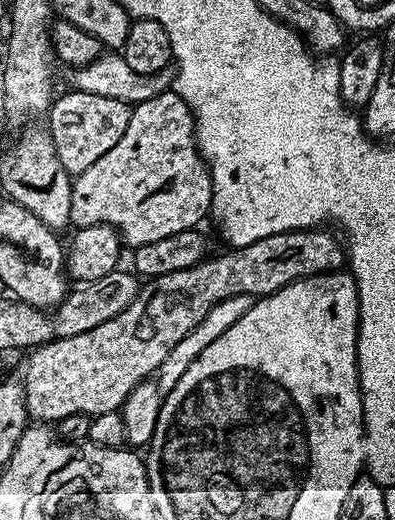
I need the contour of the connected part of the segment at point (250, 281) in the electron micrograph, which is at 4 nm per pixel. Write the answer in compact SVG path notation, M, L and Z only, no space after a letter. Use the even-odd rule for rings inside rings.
M315 227L268 235L264 239L256 239L256 243L251 245L226 251L230 253L211 256L194 269L151 277L139 288L136 299L132 299L132 303L128 303L120 315L108 319L108 323L100 323L100 327L92 327L92 331L84 331L84 335L48 341L29 350L26 370L20 374L26 392L27 414L38 423L57 423L77 413L89 413L95 417L101 413L119 412L132 390L141 381L157 374L160 363L168 359L168 351L172 351L172 347L176 347L176 343L180 343L180 339L184 339L184 335L188 335L188 331L192 331L192 327L196 327L196 323L200 323L200 319L204 319L204 315L208 315L216 303L236 295L248 295L252 299L267 297L293 281L314 277L318 273L339 272L348 261L346 247L339 238L337 241L326 231L325 228Z

